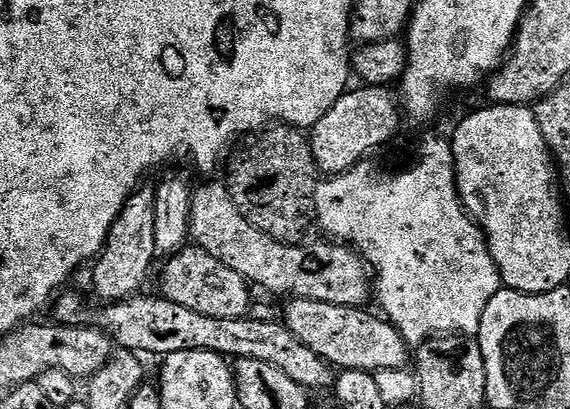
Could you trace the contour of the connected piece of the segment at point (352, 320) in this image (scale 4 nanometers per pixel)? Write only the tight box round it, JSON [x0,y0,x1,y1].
[282,296,410,372]

